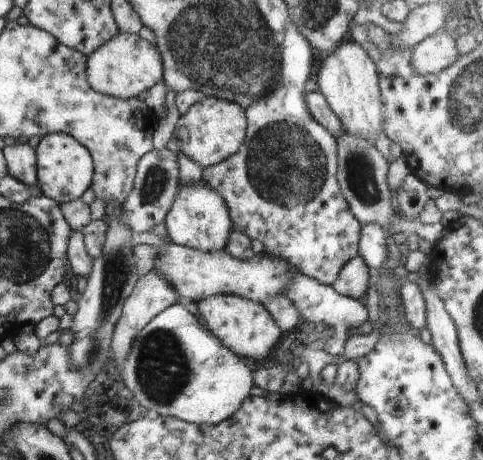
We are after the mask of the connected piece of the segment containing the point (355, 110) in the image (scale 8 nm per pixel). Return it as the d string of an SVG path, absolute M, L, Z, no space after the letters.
M346 38L346 40L342 41L339 47L323 60L316 78L318 91L327 100L332 112L340 119L344 129L348 129L348 132L354 133L362 138L370 139L374 144L375 139L380 134L386 134L386 131L383 130L383 102L381 101L379 74L372 59L370 59L370 56L360 43L351 38Z

